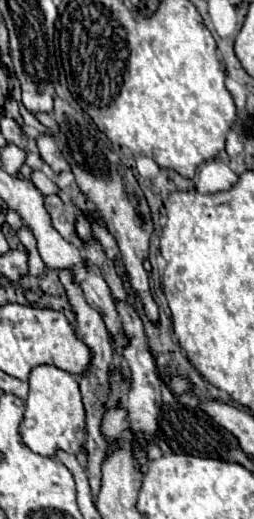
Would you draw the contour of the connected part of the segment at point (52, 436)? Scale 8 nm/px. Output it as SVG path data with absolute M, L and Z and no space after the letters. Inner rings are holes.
M47 364L35 366L29 374L29 396L25 400L25 416L23 416L23 422L19 424L19 432L21 432L23 442L37 454L55 456L57 448L67 450L71 454L77 454L83 440L85 440L85 408L81 402L77 378L73 374L57 368L57 366L47 366Z

